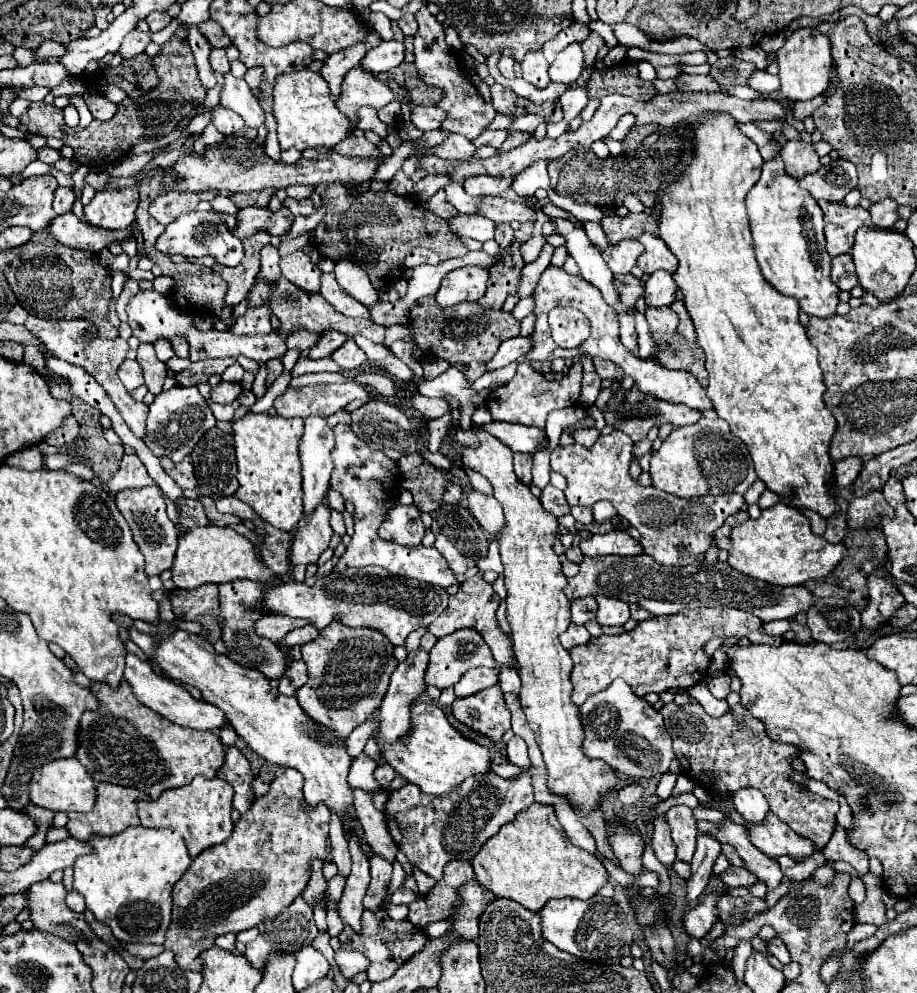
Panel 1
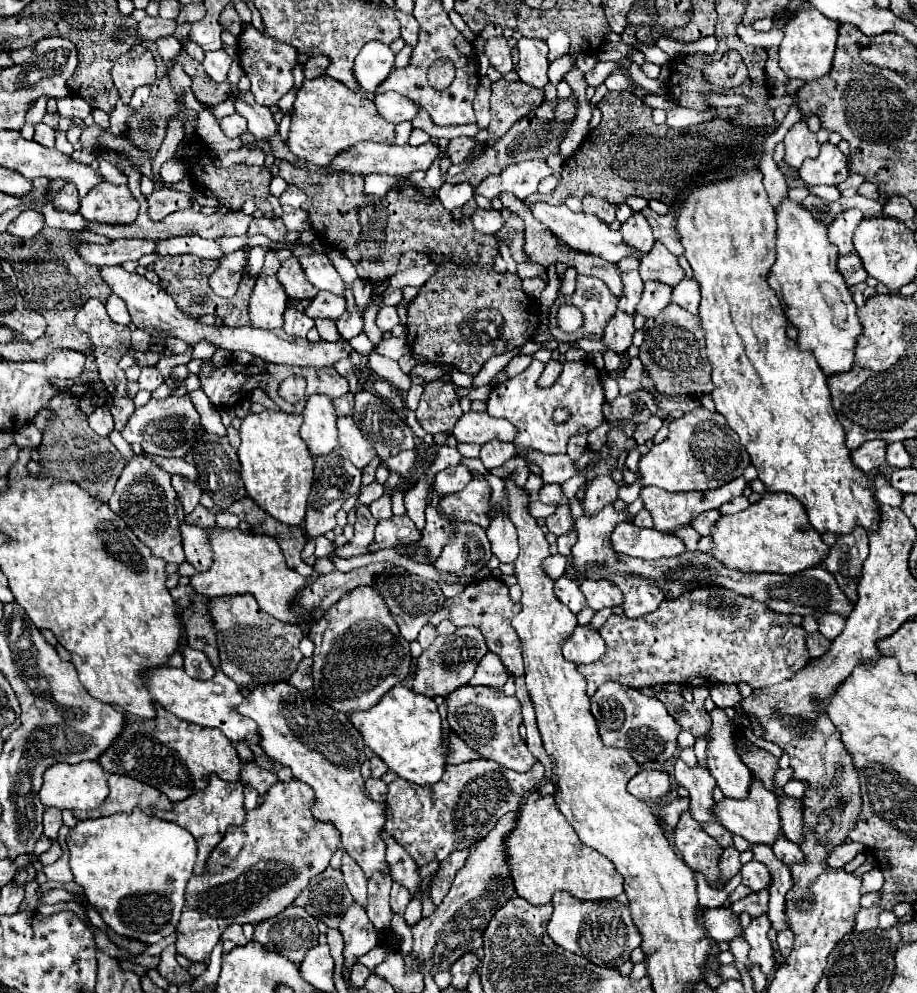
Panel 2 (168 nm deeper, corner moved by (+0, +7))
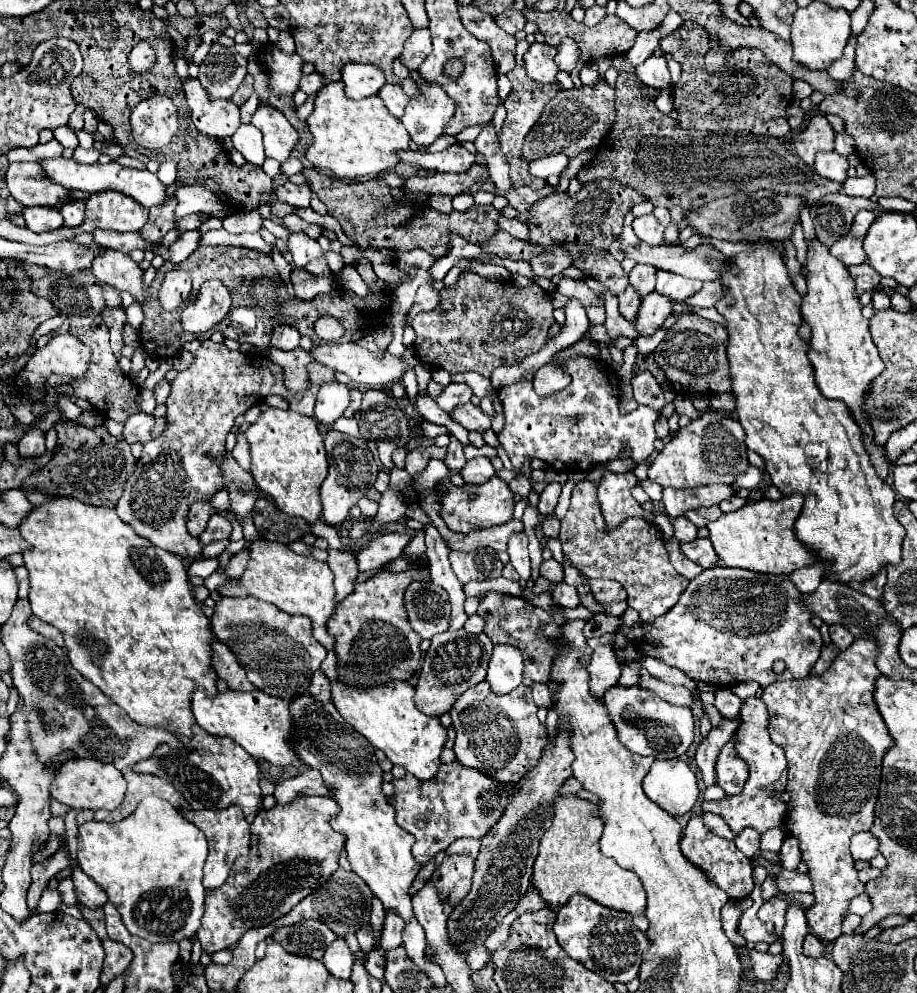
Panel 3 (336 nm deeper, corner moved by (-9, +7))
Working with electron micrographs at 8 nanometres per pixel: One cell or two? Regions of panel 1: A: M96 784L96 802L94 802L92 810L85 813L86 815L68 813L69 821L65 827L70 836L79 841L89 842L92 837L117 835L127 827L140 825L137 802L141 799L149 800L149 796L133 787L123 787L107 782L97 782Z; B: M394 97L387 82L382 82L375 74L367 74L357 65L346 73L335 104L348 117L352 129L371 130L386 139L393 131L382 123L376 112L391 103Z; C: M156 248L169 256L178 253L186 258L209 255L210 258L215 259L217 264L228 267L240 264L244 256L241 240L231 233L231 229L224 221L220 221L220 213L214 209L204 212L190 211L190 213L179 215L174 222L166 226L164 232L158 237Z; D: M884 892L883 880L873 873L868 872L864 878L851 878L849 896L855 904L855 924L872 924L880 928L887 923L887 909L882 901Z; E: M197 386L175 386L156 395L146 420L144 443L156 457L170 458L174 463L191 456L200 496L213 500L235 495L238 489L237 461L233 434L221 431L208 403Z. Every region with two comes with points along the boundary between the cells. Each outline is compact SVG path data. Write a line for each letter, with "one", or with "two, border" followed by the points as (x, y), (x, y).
A: one
B: two, border (376, 110), (371, 107), (361, 107), (356, 113), (357, 126)
C: one
D: two, border (863, 878), (864, 897), (861, 902), (855, 905)
E: two, border (216, 426), (212, 426), (195, 443), (191, 450), (191, 455)

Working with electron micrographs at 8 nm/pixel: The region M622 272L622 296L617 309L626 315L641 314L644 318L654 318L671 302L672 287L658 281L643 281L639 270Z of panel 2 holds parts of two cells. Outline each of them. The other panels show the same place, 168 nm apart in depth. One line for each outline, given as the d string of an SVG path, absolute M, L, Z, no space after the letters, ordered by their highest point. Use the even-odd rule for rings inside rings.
M639 270L621 271L622 272L622 296L619 296L617 309L626 312L626 315L634 315L638 301L644 289L645 281L642 280Z
M645 281L641 300L638 301L635 313L644 318L654 318L671 302L672 287L658 281Z

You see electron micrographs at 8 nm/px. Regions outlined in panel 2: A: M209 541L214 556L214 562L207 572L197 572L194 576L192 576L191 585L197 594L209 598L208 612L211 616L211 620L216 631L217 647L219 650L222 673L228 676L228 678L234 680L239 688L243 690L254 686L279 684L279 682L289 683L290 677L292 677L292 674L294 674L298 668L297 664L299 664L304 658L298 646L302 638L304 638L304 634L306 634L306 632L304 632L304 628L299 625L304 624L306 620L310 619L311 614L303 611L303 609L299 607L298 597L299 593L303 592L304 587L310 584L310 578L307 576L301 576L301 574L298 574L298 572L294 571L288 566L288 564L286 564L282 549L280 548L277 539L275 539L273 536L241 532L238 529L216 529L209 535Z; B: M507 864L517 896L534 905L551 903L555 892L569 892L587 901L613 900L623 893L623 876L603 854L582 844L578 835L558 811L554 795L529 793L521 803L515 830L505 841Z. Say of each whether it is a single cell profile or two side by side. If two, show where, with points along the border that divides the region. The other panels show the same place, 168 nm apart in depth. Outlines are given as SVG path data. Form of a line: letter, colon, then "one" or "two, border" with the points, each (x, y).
A: two, border (209, 599), (220, 595), (247, 593), (263, 611), (284, 622), (298, 625)
B: one

